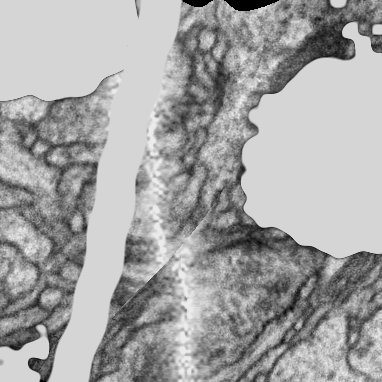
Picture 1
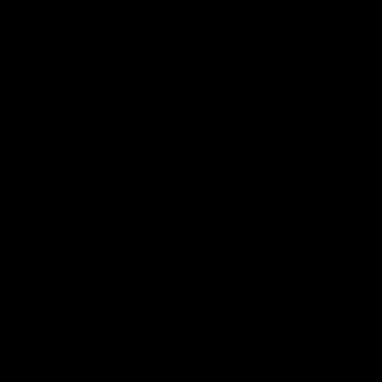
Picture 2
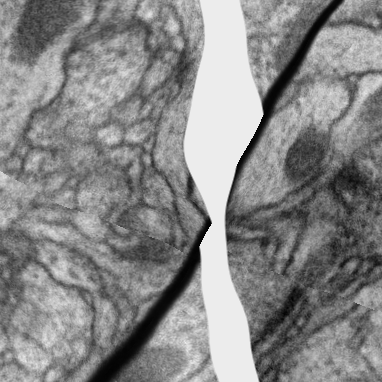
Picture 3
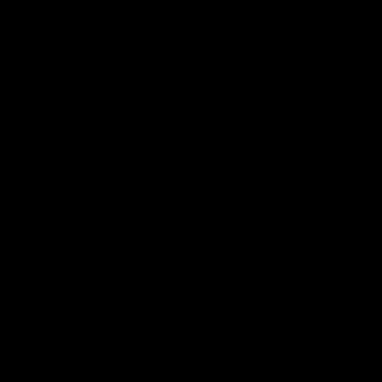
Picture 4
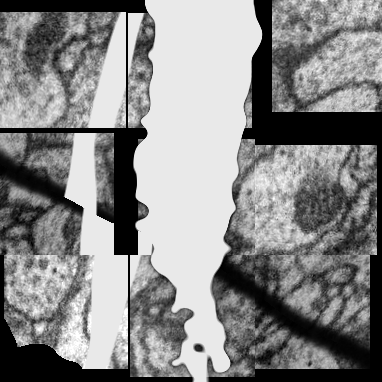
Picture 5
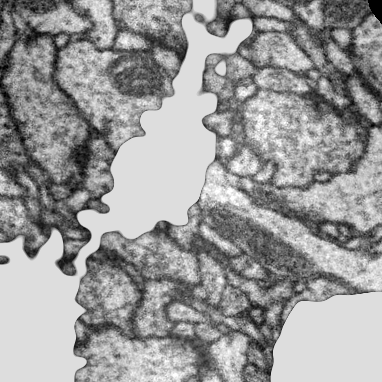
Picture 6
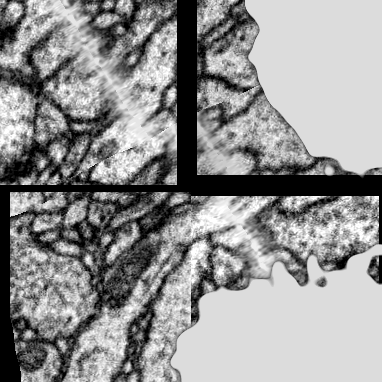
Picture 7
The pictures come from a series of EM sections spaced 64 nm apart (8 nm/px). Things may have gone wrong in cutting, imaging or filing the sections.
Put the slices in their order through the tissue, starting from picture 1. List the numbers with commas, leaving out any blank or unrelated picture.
1, 3, 5, 6, 7

